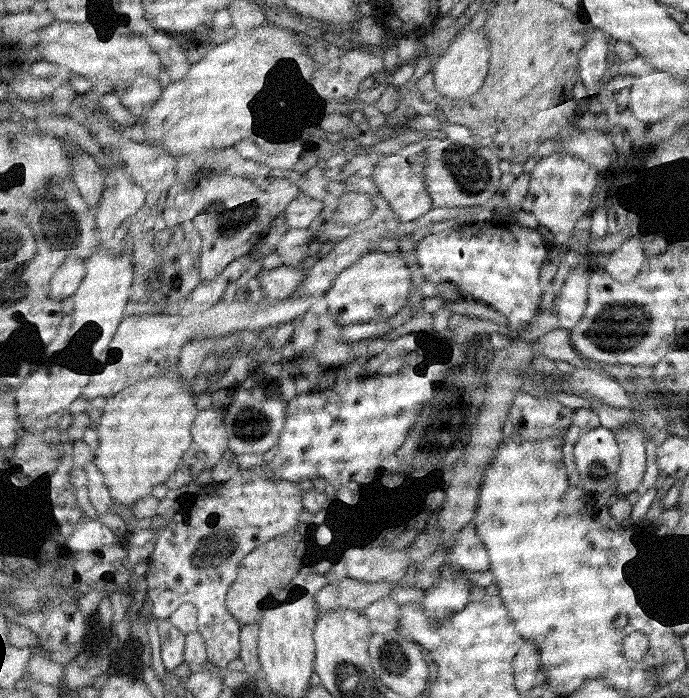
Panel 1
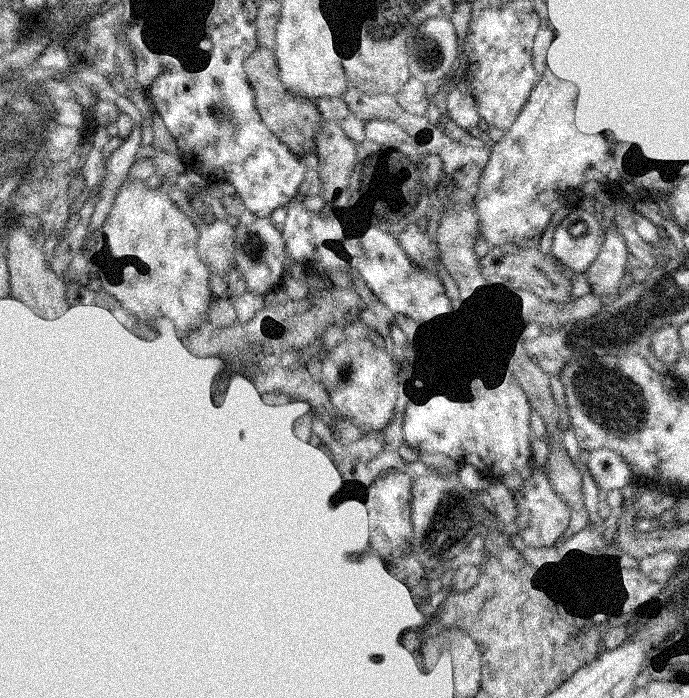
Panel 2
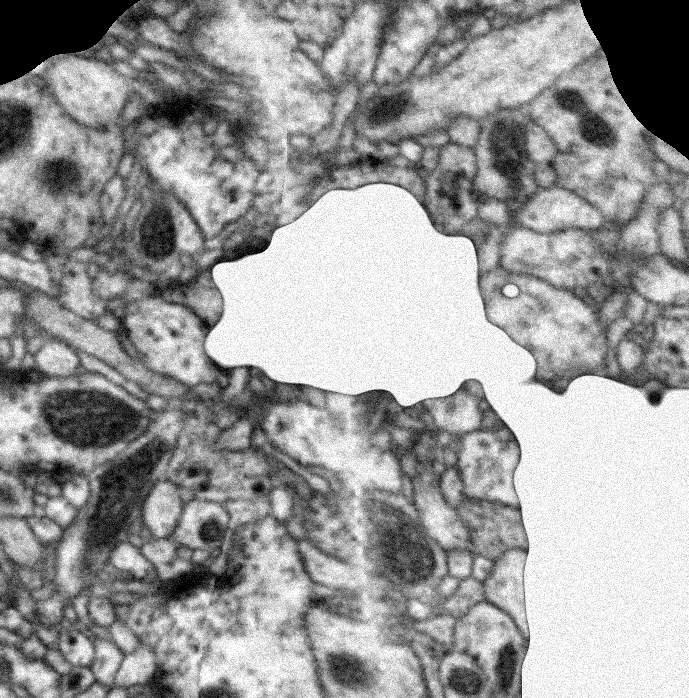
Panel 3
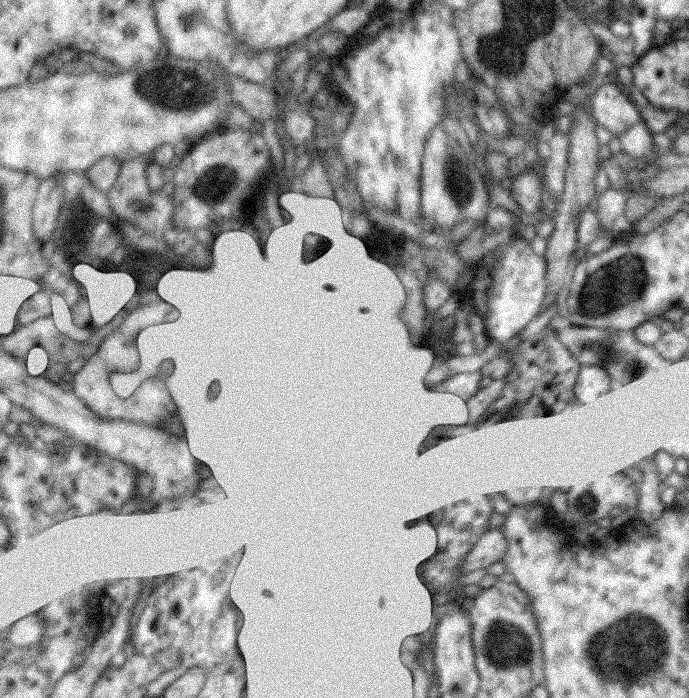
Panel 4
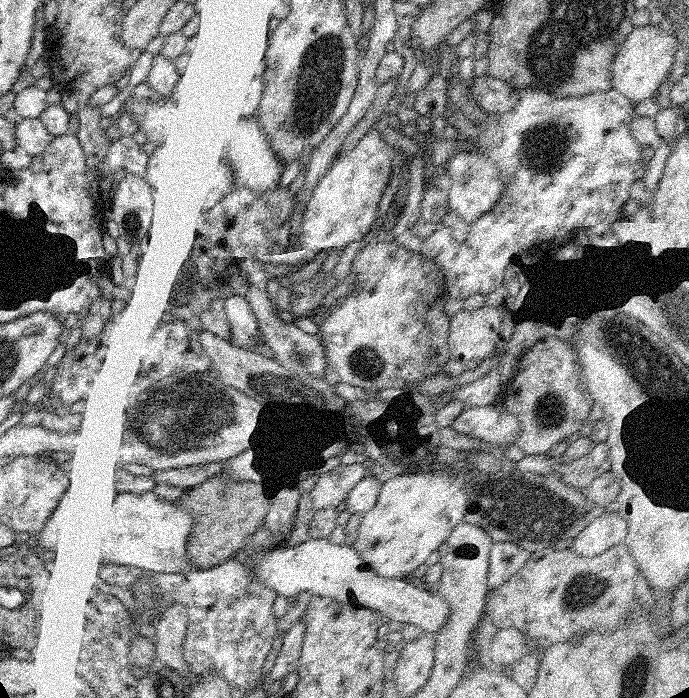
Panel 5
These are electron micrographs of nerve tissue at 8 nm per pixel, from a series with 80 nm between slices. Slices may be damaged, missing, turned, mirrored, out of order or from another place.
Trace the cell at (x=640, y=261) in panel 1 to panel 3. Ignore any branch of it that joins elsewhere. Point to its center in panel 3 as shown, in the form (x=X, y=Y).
(x=55, y=360)

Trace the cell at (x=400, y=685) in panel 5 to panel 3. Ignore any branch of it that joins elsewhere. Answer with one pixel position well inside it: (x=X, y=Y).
(x=656, y=280)

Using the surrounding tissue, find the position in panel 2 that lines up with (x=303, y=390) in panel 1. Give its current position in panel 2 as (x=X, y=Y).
(x=300, y=282)

